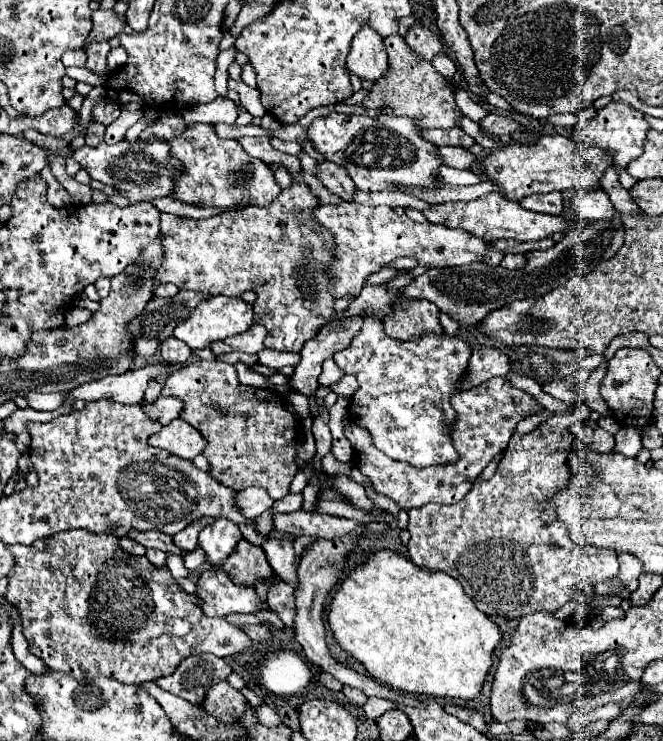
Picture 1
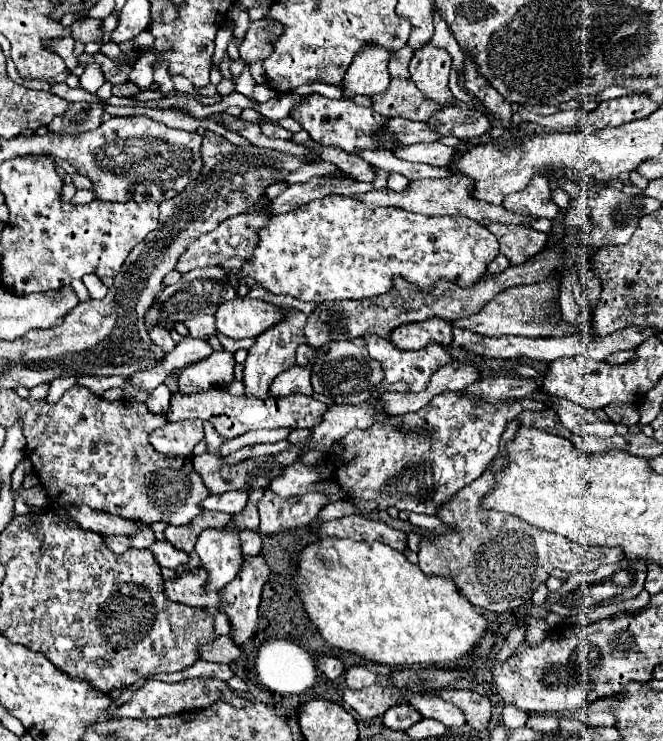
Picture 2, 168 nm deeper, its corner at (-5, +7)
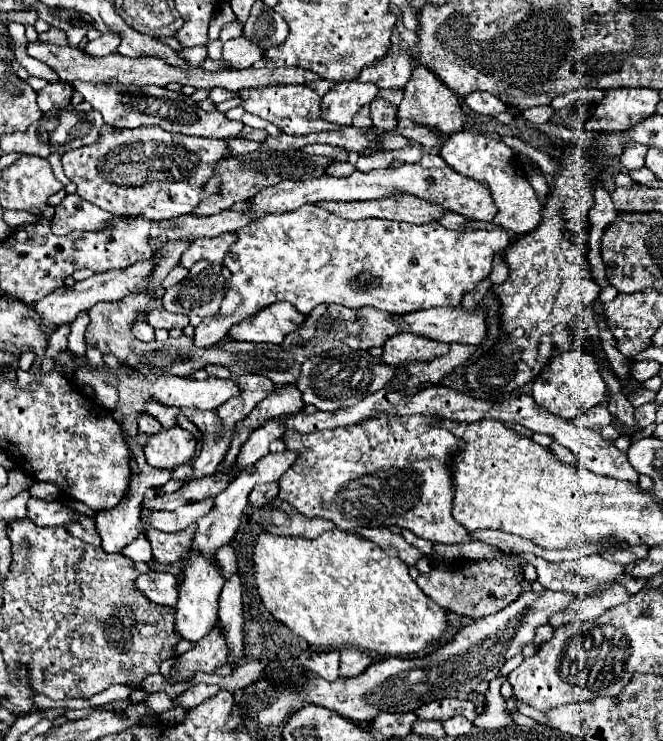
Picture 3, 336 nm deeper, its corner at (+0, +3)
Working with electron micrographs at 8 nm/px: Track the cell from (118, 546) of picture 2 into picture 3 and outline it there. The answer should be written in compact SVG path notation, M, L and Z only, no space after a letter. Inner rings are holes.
M79 518L79 522L71 522L71 526L65 526L67 532L71 532L71 536L81 538L83 542L89 542L93 546L101 546L101 538L95 530L95 522L91 518Z

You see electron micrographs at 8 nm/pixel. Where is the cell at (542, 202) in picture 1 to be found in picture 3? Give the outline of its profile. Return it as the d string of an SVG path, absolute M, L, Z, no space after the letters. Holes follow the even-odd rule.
M461 130L445 140L439 154L457 174L473 178L489 188L493 204L497 206L497 214L493 220L497 226L503 226L515 234L527 234L541 222L541 202L537 200L529 180L523 176L521 162L515 158L515 152L505 142Z

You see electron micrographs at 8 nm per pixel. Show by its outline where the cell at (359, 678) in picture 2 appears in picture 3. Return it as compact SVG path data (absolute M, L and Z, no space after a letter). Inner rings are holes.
M341 650L341 676L351 678L355 674L361 674L369 664L373 662L373 658L369 654L363 654L363 650Z

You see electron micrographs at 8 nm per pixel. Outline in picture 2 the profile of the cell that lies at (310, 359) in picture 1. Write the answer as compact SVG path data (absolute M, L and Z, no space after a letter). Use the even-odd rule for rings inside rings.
M308 362L306 366L292 366L290 370L284 370L282 374L276 376L276 380L270 386L270 394L272 396L288 396L288 394L306 394L312 396L312 384L310 384L310 376L312 376L312 364Z

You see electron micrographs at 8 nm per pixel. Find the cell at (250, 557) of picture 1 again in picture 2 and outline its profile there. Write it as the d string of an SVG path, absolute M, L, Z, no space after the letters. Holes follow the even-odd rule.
M262 554L244 556L240 574L236 574L236 578L224 586L224 606L220 610L230 616L230 624L236 630L236 644L244 644L254 632L262 588L266 586L268 578L270 566Z

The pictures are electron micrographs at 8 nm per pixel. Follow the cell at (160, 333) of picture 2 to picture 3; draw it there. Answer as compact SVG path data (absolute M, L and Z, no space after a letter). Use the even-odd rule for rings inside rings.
M137 320L137 322L133 324L131 332L133 332L135 338L139 338L139 340L143 340L143 342L153 340L153 328L151 328L147 322L143 322L143 320Z

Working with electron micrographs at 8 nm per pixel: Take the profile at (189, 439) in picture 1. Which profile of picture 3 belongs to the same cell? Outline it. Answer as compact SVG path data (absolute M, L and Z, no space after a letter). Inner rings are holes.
M175 426L149 436L145 444L145 456L147 456L147 464L153 468L173 470L181 464L191 462L191 458L195 456L195 448L197 448L195 436Z

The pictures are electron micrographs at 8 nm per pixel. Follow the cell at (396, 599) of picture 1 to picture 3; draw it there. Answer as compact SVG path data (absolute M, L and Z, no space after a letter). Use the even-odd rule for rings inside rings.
M333 528L313 540L263 532L255 536L253 544L253 576L263 606L291 632L315 646L355 646L383 658L421 656L433 650L447 628L447 612L421 592L409 576L409 568L399 558L389 556L371 540L365 540L355 532Z

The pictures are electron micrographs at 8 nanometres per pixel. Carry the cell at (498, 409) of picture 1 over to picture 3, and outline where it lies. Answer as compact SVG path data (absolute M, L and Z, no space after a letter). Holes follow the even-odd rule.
M379 416L367 422L335 428L335 430L317 430L309 434L299 434L287 430L281 440L285 448L297 452L297 460L291 468L279 478L279 498L287 500L307 518L323 518L333 522L339 530L355 530L363 526L399 526L411 530L415 536L445 542L461 544L469 542L471 534L459 526L451 516L453 502L453 478L451 478L451 456L455 446L463 444L451 432L429 426L439 424L435 416Z

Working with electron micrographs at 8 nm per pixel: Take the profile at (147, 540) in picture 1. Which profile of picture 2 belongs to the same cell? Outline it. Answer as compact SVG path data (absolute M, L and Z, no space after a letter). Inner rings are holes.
M88 506L70 508L70 516L82 528L86 528L86 530L90 528L92 532L100 532L100 534L132 536L132 534L136 534L136 530L140 530L140 526L132 520L124 520L120 516L114 516L114 514L108 514L102 510L90 510Z

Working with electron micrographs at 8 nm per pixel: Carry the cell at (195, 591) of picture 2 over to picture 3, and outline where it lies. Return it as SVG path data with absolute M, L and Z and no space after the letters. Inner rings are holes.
M147 572L141 574L135 580L135 588L147 596L151 602L155 604L167 604L167 606L175 606L177 596L179 596L179 588L177 588L177 576L173 574L165 574L165 572Z

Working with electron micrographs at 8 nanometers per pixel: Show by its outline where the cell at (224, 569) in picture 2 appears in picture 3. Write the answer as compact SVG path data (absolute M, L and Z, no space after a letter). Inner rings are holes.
M197 552L191 556L191 562L187 564L187 574L179 588L179 602L175 606L175 634L179 634L183 640L189 640L197 644L203 636L211 632L211 628L217 622L217 600L223 588L223 576L215 566L215 560L207 562Z

